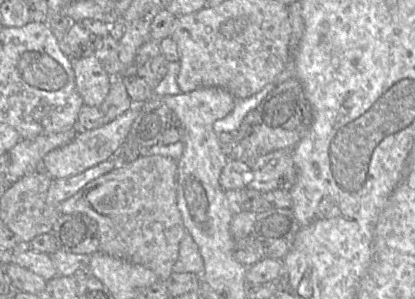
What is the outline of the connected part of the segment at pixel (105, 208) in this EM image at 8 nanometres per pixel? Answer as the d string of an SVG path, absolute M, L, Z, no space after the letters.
M139 156L133 162L121 163L110 172L87 183L69 199L61 202L61 215L83 213L95 220L99 233L99 250L108 255L142 265L152 270L160 280L172 274L177 261L179 244L187 232L177 206L177 161L166 156Z

